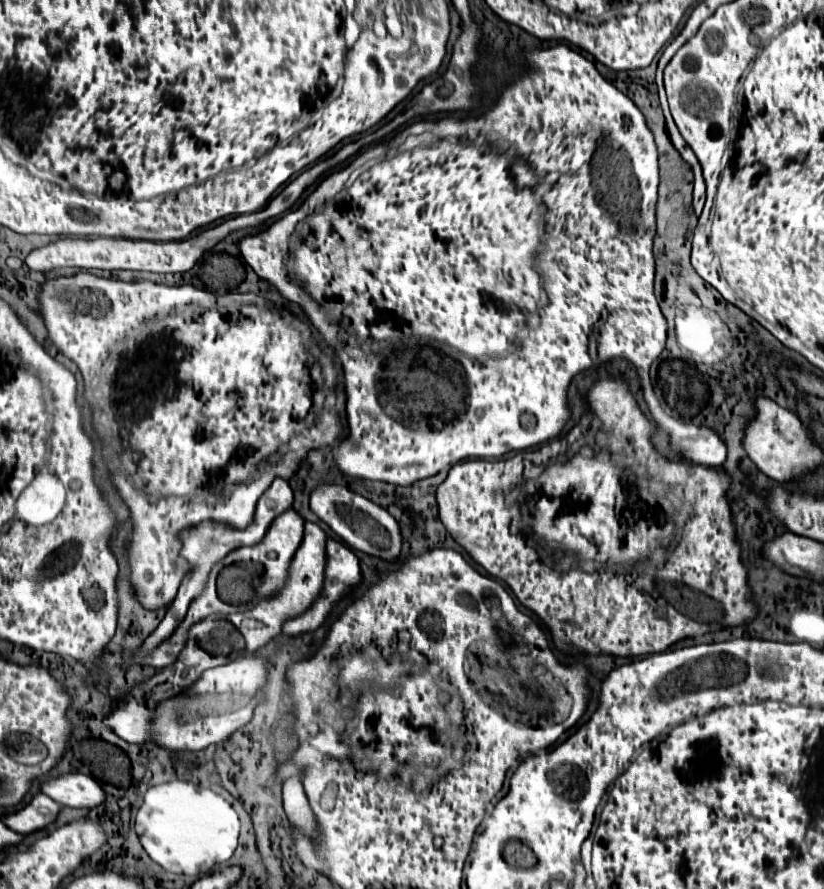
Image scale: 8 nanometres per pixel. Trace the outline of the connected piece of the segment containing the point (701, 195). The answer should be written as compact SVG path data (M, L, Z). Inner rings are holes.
M697 177L695 179L695 189L693 189L693 209L695 209L695 215L701 213L703 203L705 203L705 181L701 177Z

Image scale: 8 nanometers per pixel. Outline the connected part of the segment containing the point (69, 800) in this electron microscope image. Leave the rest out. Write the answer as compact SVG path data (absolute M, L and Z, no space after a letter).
M81 773L49 777L41 783L41 789L63 807L93 809L105 803L103 787L93 777Z

